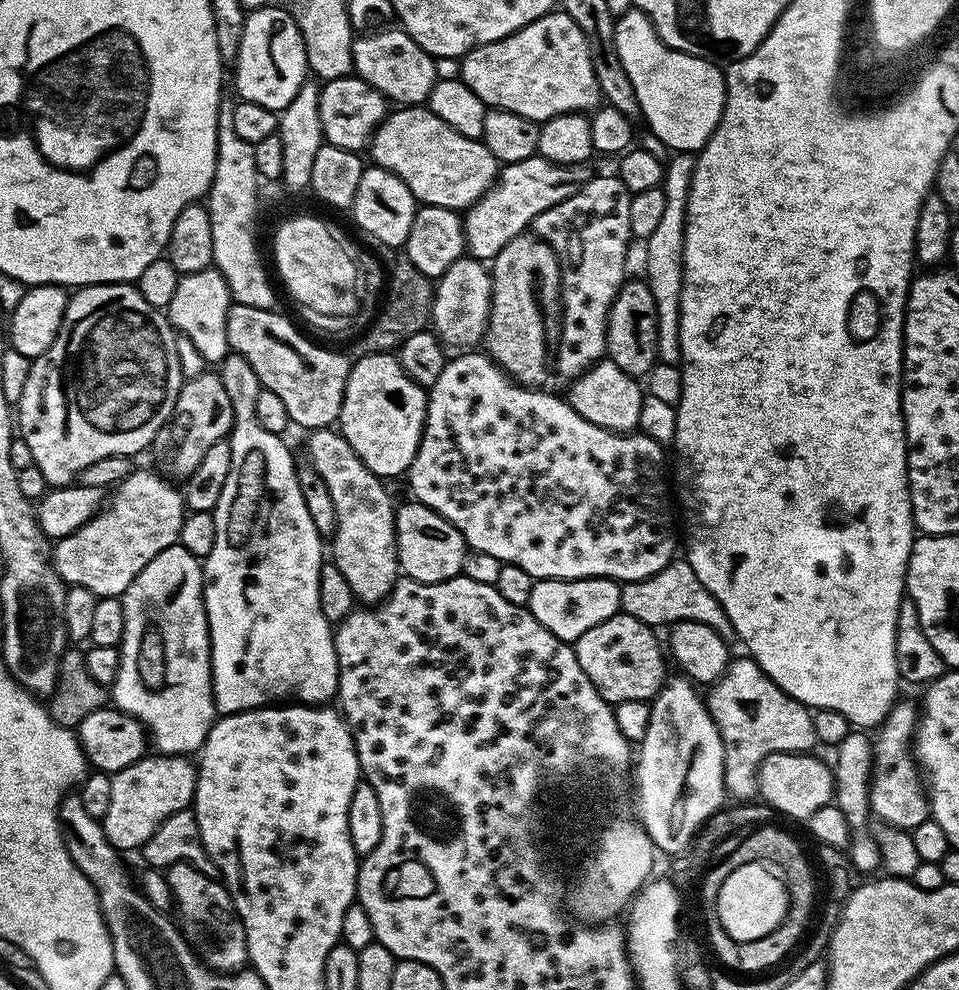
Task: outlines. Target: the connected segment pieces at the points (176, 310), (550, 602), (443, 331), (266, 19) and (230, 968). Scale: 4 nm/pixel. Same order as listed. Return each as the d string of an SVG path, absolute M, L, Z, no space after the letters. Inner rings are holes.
M213 266L206 270L198 270L194 274L181 275L178 290L174 290L174 298L170 298L166 315L179 335L190 338L190 342L198 346L204 361L216 366L230 355L226 338L226 322L228 308L232 303L234 301L231 293L228 292L226 278Z
M604 576L598 578L582 578L581 580L537 580L530 590L528 611L550 630L559 640L575 642L590 630L590 626L598 626L598 622L606 622L606 618L616 615L620 609L621 585Z
M463 256L454 262L450 269L446 270L436 282L433 299L432 314L430 322L433 331L436 332L441 341L447 346L456 347L456 350L468 350L477 347L484 337L488 326L489 306L492 303L492 277L487 265L483 261L469 256Z
M265 6L247 13L234 72L235 95L241 101L249 100L258 106L266 106L277 114L290 106L294 94L298 94L298 90L306 83L310 69L302 34L287 7Z
M172 864L166 869L166 875L175 911L180 911L178 924L184 939L209 968L225 974L241 971L248 964L246 934L227 888L220 880L206 878L202 870L189 864Z

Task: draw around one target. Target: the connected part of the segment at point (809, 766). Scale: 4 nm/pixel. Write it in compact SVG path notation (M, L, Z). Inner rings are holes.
M779 752L770 754L760 764L758 792L772 808L777 808L792 820L806 822L814 810L833 803L834 772L816 757L816 754L802 752Z

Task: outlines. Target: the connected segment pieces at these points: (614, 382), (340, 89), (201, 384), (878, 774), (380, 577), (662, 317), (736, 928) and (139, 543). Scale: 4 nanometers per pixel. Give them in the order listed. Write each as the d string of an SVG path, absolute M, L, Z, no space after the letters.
M605 358L592 365L581 376L575 377L571 384L572 389L566 393L566 399L575 412L586 418L586 422L594 422L594 426L625 434L639 429L645 389L637 377L623 372L613 360Z
M355 74L323 81L320 90L322 134L327 143L342 146L342 150L363 153L389 111L389 101L383 94Z
M206 370L197 376L187 377L180 386L170 418L152 440L151 451L156 452L161 468L159 471L173 481L187 481L188 476L198 470L198 462L206 458L206 450L210 450L214 442L225 439L231 433L232 426L230 398L226 395L226 386L222 386L220 375Z
M897 702L888 717L878 725L872 740L872 781L869 809L881 825L911 830L930 819L930 805L922 783L921 773L914 759L914 733L918 723L915 707Z
M316 426L308 436L307 463L318 470L322 482L326 482L326 490L330 490L330 498L334 502L336 515L336 533L330 537L330 560L342 570L346 582L350 582L350 590L357 601L364 606L375 606L381 603L395 586L401 575L400 559L396 549L396 510L397 505L392 504L392 496L384 489L385 481L376 476L365 466L362 458L354 454L350 442L335 427Z
M676 152L667 161L663 190L666 207L654 234L650 234L644 248L644 272L650 294L654 294L658 318L658 360L662 364L681 363L680 359L680 295L684 285L684 227L688 221L688 195L695 159L687 152Z
M763 862L738 866L722 882L722 888L718 891L718 902L716 903L718 918L730 934L730 938L736 941L737 945L755 945L757 942L767 941L768 935L784 921L784 915L788 913L788 891L784 888L784 881L769 865Z
M137 467L131 476L115 485L110 499L92 520L80 529L74 530L68 537L55 541L52 563L56 565L56 572L63 578L65 585L85 588L98 598L123 597L123 592L132 583L135 585L139 581L140 573L146 565L153 563L157 559L155 556L162 555L171 544L175 545L179 541L182 522L186 515L183 491L175 483L165 482L155 471L153 472Z

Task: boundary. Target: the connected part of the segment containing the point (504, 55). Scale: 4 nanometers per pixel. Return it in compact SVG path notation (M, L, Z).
M562 10L547 12L542 18L522 26L498 42L470 50L459 64L459 79L470 86L470 90L474 90L474 94L478 94L478 98L482 98L489 109L501 108L537 122L571 112L591 113L602 100L598 78L594 78L594 66L590 66L590 50L586 46L586 38L582 30L578 30L578 22L574 22L574 18Z

